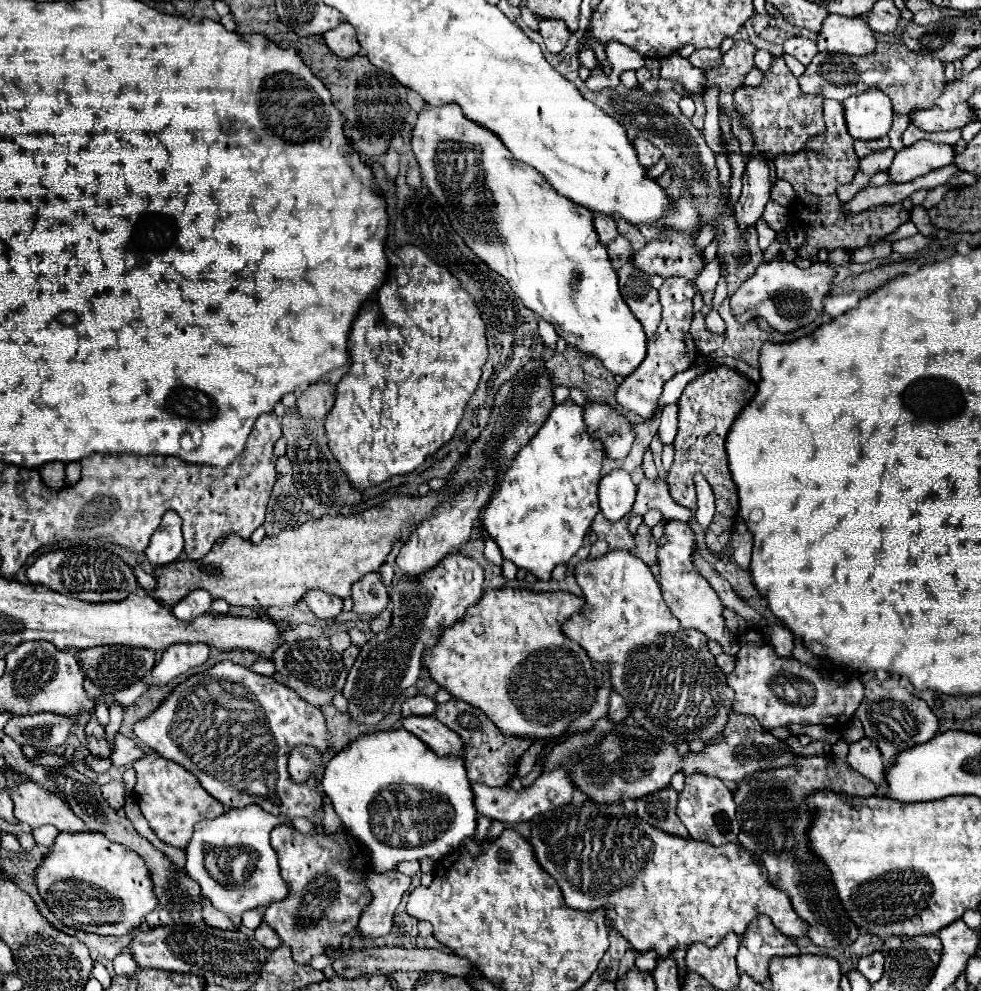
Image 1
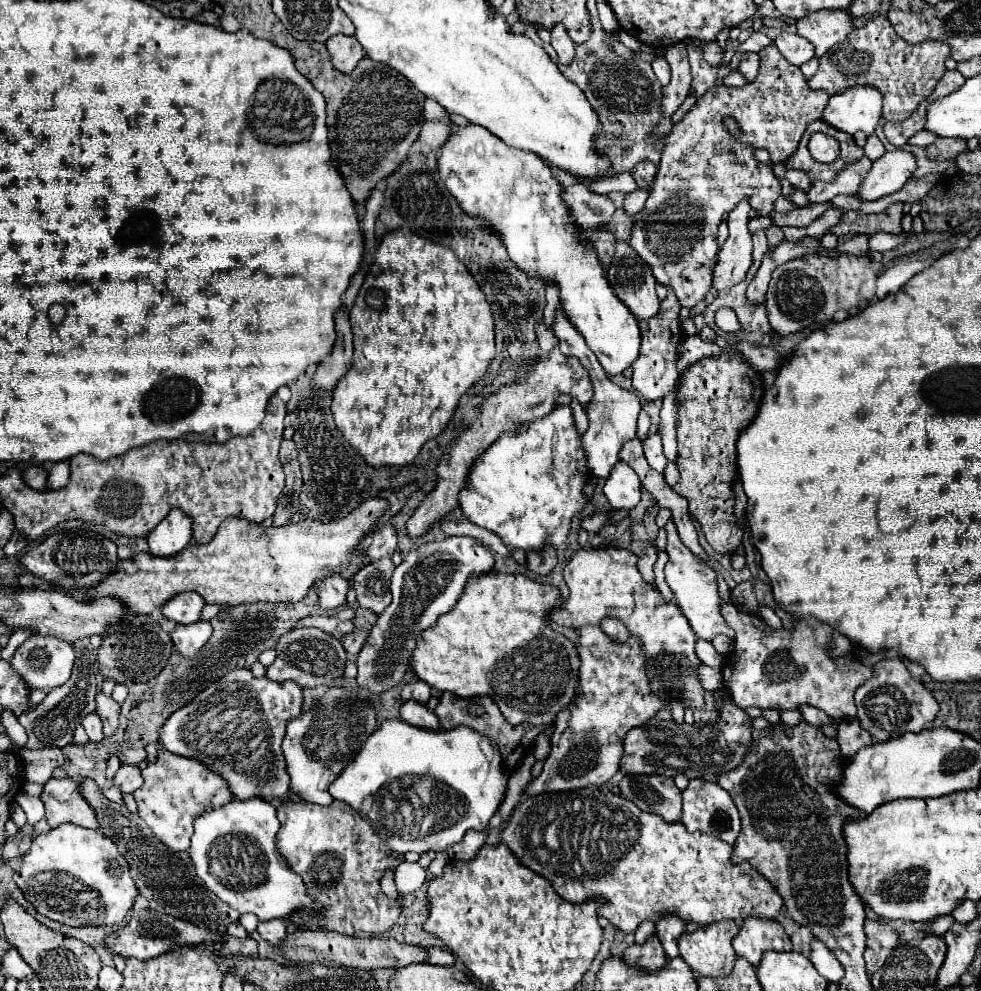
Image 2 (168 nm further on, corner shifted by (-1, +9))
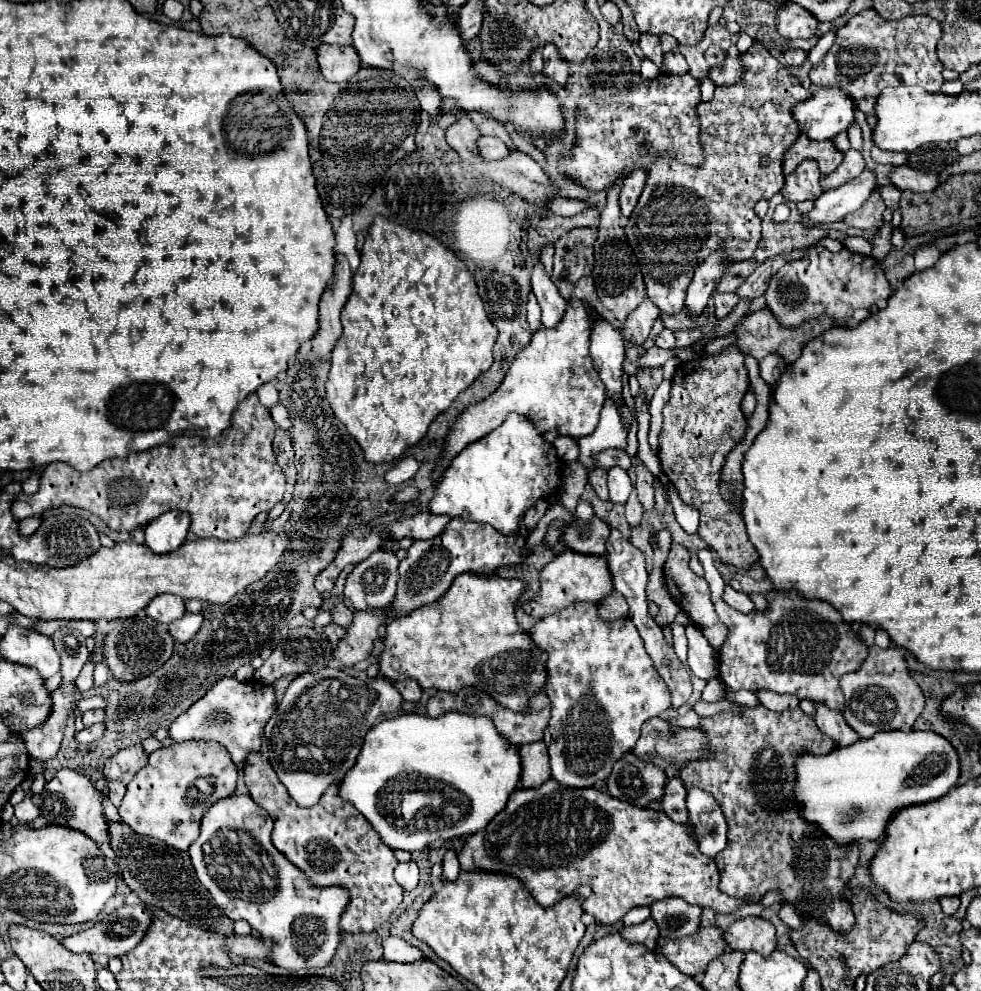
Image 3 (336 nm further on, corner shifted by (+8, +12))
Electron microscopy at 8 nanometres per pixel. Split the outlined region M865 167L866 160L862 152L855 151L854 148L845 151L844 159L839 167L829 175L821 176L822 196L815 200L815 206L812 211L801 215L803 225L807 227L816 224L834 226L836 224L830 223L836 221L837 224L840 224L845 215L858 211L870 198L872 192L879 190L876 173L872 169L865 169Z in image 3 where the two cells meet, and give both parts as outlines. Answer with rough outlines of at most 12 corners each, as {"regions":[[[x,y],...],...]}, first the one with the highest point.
{"regions":[[[851,148],[842,163],[821,176],[822,191],[858,177],[866,167],[862,152]],[[866,168],[844,185],[824,191],[801,215],[807,227],[834,226],[858,211],[876,190]]]}

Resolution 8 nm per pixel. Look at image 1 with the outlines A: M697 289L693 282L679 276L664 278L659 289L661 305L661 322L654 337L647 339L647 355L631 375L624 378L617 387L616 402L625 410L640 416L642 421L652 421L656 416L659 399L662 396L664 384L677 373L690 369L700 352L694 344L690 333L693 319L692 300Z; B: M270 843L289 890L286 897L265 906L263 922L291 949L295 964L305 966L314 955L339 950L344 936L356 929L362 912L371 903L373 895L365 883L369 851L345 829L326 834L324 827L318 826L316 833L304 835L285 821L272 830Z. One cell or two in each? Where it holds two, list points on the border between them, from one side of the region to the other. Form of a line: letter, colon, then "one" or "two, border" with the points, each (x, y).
A: one
B: one

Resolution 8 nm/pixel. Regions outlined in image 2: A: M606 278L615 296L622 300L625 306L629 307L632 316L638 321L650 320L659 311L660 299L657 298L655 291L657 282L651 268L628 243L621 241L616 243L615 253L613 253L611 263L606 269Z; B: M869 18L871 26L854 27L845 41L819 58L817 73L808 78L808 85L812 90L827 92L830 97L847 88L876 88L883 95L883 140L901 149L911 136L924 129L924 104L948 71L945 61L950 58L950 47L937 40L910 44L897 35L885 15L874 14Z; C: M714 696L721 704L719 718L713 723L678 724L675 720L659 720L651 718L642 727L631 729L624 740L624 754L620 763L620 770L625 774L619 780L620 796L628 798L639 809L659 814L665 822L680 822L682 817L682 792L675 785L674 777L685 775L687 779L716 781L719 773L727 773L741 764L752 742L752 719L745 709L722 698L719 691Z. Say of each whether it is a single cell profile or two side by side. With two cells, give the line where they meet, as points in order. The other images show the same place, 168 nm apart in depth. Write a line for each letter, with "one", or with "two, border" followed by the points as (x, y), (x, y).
A: one
B: two, border (923, 104), (921, 103), (903, 121), (885, 121)
C: two, border (625, 775), (657, 773), (673, 778)

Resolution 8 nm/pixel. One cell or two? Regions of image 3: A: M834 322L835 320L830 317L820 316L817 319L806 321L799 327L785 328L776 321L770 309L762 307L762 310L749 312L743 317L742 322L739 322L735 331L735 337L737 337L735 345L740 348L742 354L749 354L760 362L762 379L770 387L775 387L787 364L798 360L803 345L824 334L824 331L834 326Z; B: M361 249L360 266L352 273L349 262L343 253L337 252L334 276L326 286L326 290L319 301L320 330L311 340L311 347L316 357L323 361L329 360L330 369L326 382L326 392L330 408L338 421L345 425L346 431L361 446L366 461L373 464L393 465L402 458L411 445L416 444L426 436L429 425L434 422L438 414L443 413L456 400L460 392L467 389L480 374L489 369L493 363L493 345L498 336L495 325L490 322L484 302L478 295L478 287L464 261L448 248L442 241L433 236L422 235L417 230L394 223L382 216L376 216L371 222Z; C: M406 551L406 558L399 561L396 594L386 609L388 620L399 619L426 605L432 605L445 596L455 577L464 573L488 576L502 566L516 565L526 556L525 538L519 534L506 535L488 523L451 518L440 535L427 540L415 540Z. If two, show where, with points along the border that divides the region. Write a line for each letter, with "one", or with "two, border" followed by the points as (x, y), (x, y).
A: two, border (760, 362), (769, 353), (776, 353), (786, 364)
B: two, border (353, 273), (351, 292), (340, 311), (341, 336), (331, 350), (329, 360)
C: one

